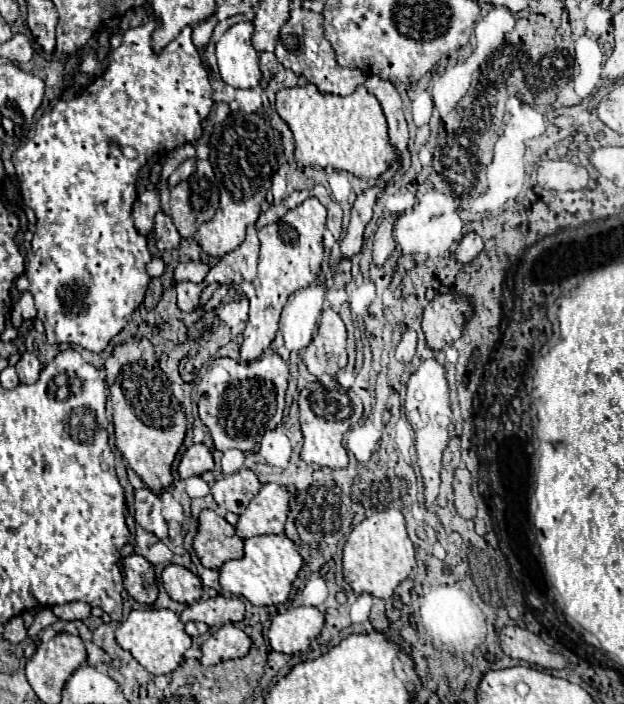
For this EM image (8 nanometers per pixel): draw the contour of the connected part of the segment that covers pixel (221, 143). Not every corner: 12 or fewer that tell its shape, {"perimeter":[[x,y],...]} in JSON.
{"perimeter":[[255,112],[215,124],[221,204],[201,224],[207,256],[245,240],[271,188],[281,136]]}

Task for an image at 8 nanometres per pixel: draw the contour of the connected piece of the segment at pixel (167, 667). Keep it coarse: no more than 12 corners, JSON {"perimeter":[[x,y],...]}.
{"perimeter":[[131,610],[115,638],[145,670],[177,670],[191,636],[171,610]]}

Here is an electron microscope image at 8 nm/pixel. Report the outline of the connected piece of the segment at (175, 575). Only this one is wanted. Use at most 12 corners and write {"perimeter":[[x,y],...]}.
{"perimeter":[[169,564],[163,584],[175,602],[203,596],[201,580],[185,566]]}

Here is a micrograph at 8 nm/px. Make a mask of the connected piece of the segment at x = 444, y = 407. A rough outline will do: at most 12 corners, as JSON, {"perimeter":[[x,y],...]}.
{"perimeter":[[425,360],[407,382],[405,414],[431,506],[453,418],[445,366]]}

